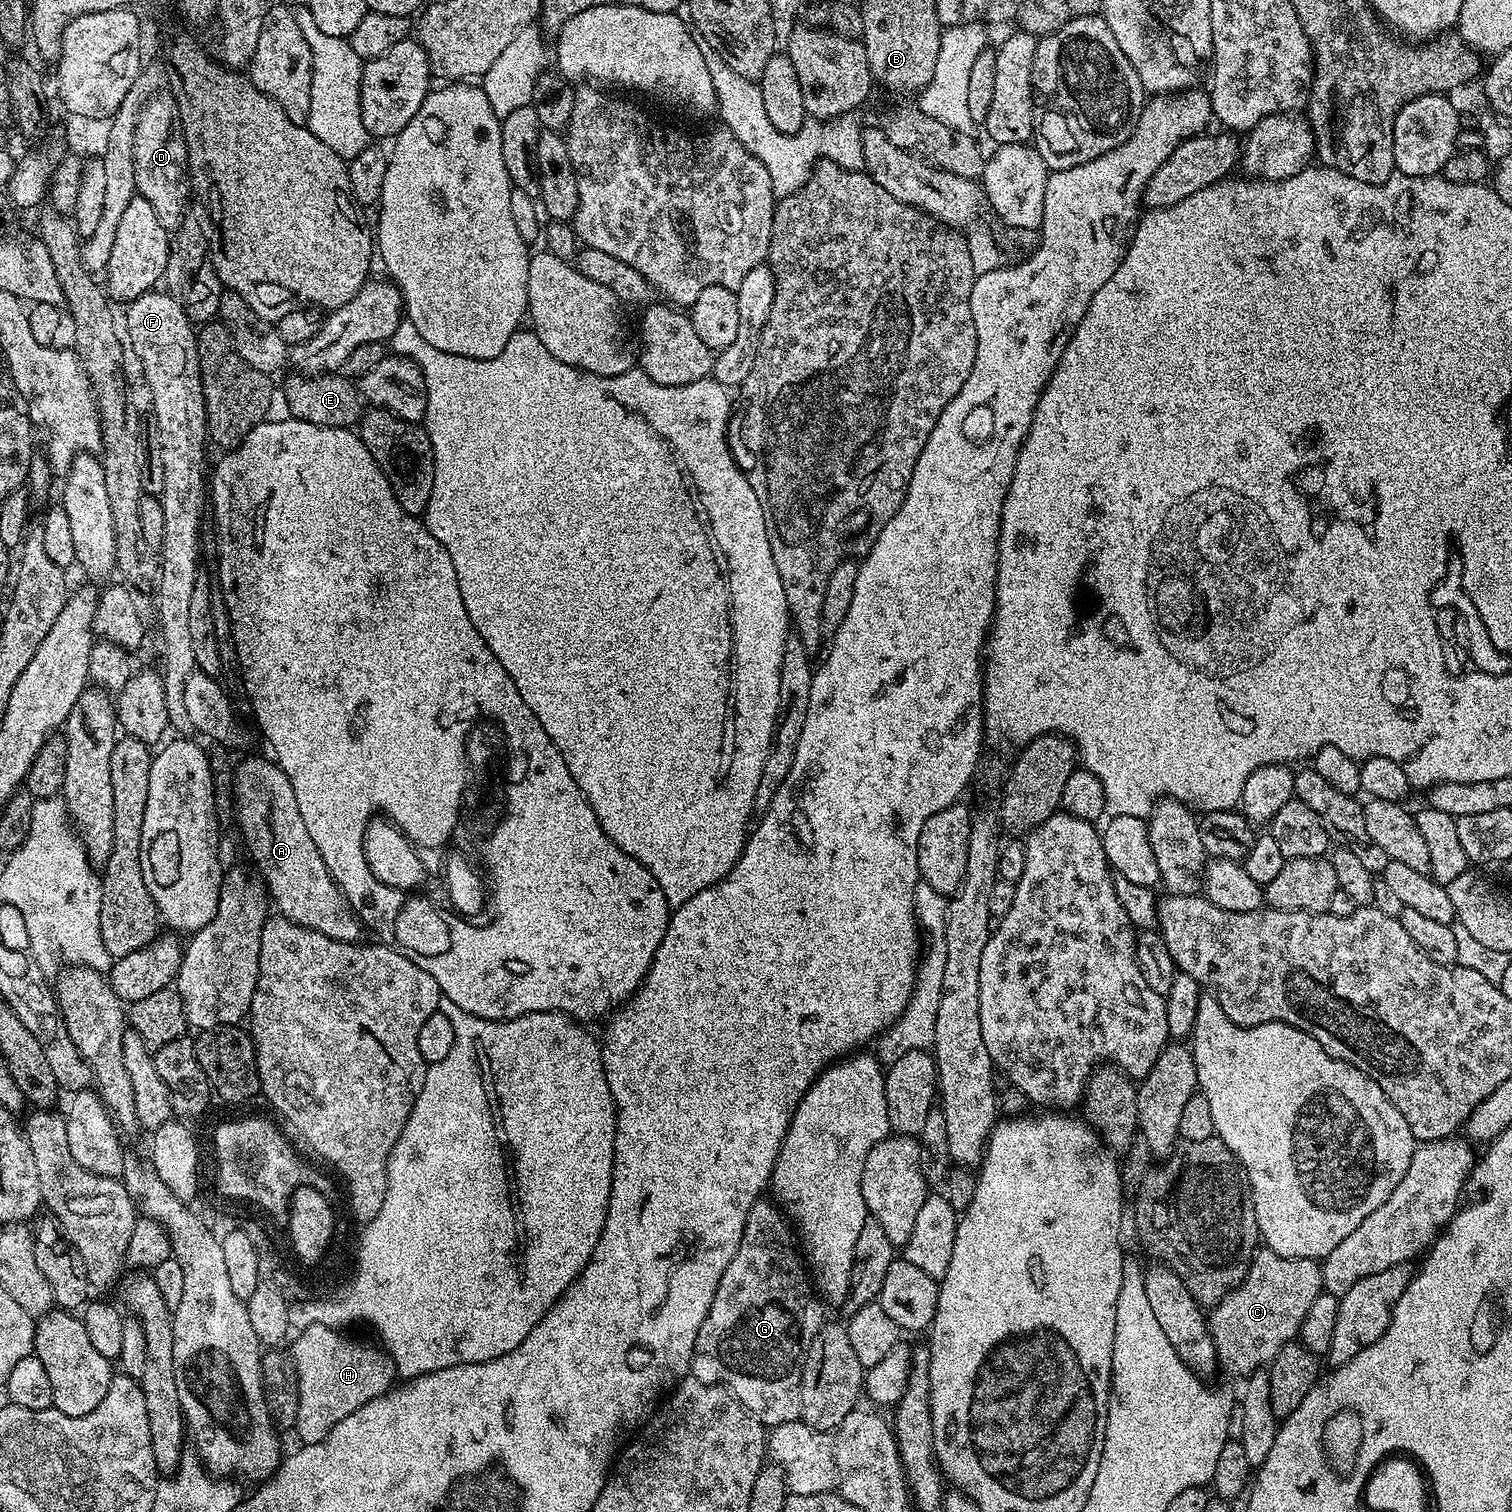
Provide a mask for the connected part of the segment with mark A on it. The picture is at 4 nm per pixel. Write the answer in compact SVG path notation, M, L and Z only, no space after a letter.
M265 756L246 757L232 776L236 820L248 843L248 852L260 871L259 879L279 915L335 940L357 943L361 939L361 921L348 905L348 899L340 893L340 887L332 881L322 854L318 854L318 846L314 846L306 830L306 822L302 822L290 778L286 778L275 759Z

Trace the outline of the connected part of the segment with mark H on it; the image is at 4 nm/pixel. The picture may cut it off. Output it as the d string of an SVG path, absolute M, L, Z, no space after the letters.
M311 1324L308 1328L299 1329L296 1341L291 1341L290 1355L296 1367L298 1378L298 1418L296 1419L295 1435L300 1435L301 1445L313 1444L346 1414L354 1414L358 1406L366 1406L383 1392L387 1392L394 1384L394 1369L391 1356L379 1347L367 1348L364 1344L355 1344L343 1331L327 1328L321 1324Z

